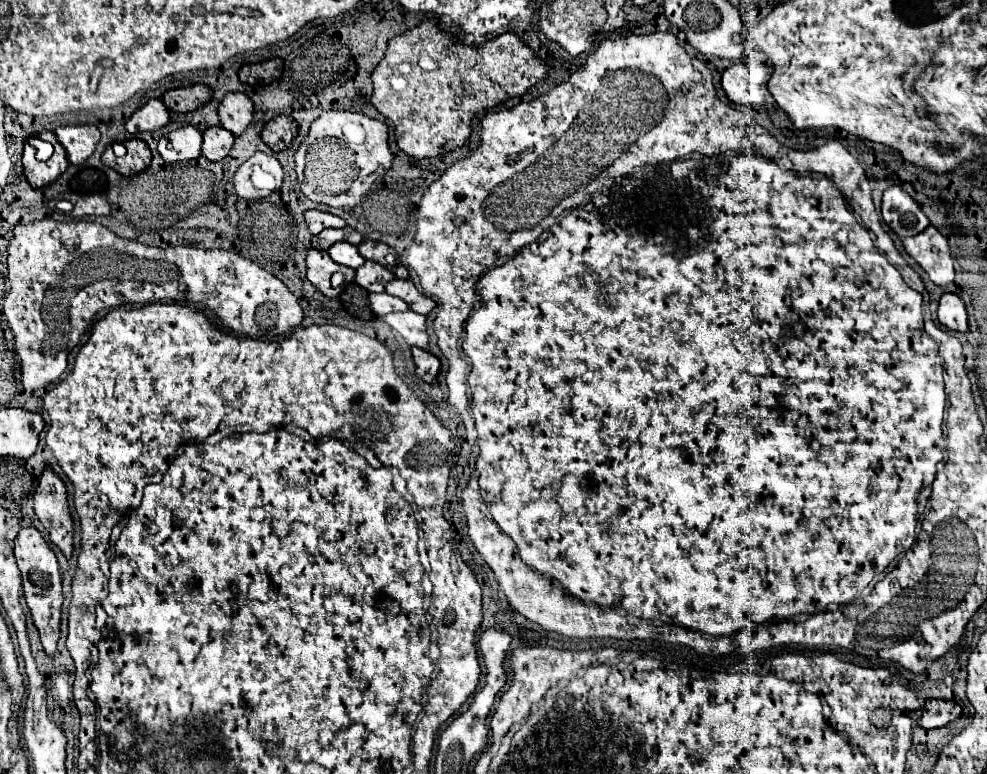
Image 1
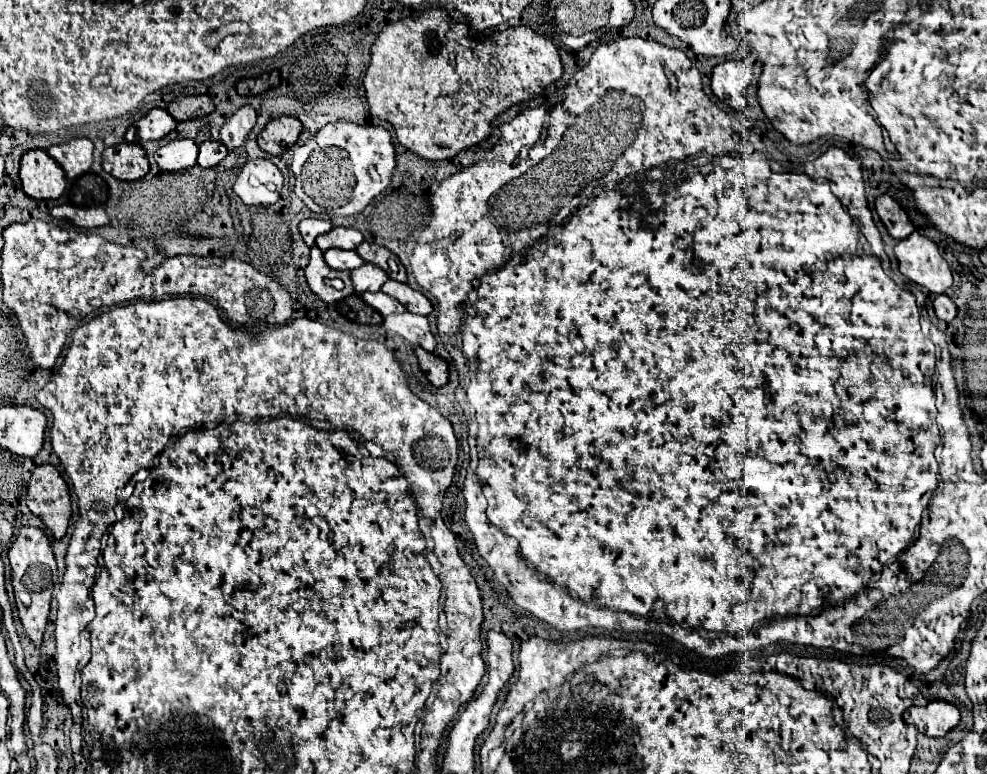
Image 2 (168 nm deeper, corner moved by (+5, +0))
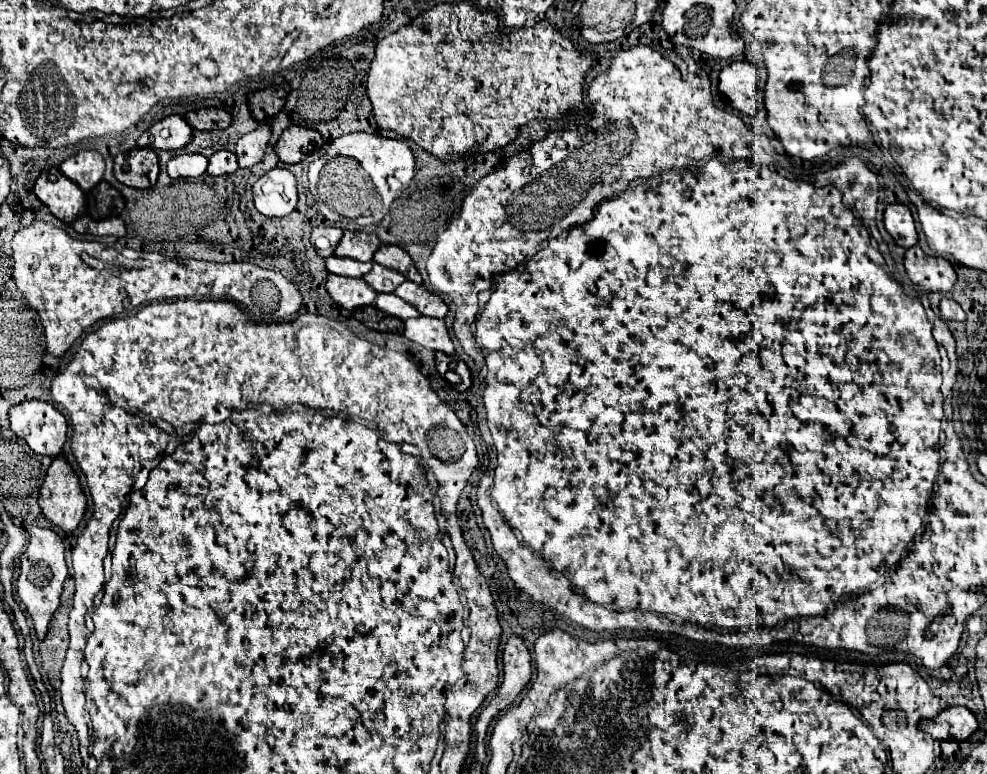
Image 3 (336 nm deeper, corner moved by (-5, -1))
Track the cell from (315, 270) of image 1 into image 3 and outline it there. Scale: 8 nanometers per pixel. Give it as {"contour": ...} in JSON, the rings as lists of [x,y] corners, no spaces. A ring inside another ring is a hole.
{"contour":[[[341,275],[327,277],[327,291],[345,309],[355,309],[363,305],[373,305],[377,291],[373,291],[363,279],[351,279]]]}

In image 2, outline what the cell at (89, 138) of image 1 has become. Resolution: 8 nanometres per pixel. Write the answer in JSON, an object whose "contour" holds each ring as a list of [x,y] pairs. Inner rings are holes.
{"contour":[[[73,138],[65,144],[51,146],[47,154],[53,156],[53,160],[65,170],[67,178],[75,178],[91,168],[93,142],[89,138]]]}

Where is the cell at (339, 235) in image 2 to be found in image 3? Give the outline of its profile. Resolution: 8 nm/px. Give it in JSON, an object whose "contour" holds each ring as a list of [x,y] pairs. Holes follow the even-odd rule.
{"contour":[[[345,231],[343,239],[339,241],[339,245],[335,249],[335,255],[349,257],[355,261],[373,261],[373,255],[379,249],[379,245],[381,245],[381,241],[377,235]]]}

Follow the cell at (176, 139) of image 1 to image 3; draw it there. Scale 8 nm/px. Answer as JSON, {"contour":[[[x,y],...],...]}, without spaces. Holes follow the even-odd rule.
{"contour":[[[193,153],[193,155],[175,155],[167,163],[169,177],[199,177],[207,169],[207,157]]]}

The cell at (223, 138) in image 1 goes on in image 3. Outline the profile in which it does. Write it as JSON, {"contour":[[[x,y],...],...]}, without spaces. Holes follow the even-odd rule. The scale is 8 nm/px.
{"contour":[[[219,151],[219,153],[215,153],[209,159],[207,173],[219,177],[219,175],[229,175],[235,169],[237,169],[237,157],[235,157],[235,153],[231,153],[231,151]]]}

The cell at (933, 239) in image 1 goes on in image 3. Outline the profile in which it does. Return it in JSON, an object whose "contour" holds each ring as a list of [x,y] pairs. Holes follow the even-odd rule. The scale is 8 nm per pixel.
{"contour":[[[913,245],[905,253],[905,271],[909,279],[927,289],[947,293],[957,281],[953,265],[939,255],[925,255],[919,245]]]}

